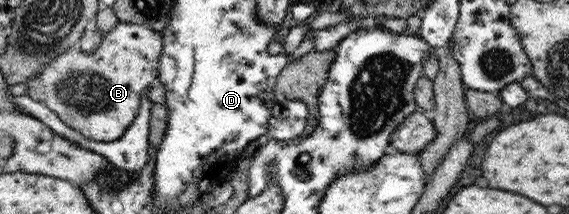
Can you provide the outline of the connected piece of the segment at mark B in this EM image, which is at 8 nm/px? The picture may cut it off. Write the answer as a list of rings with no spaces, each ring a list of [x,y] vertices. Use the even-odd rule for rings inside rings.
[[[119,21],[103,37],[96,52],[84,52],[79,45],[74,45],[28,78],[25,81],[27,98],[46,105],[66,125],[86,138],[116,141],[137,117],[142,91],[157,82],[163,41],[160,32]]]

